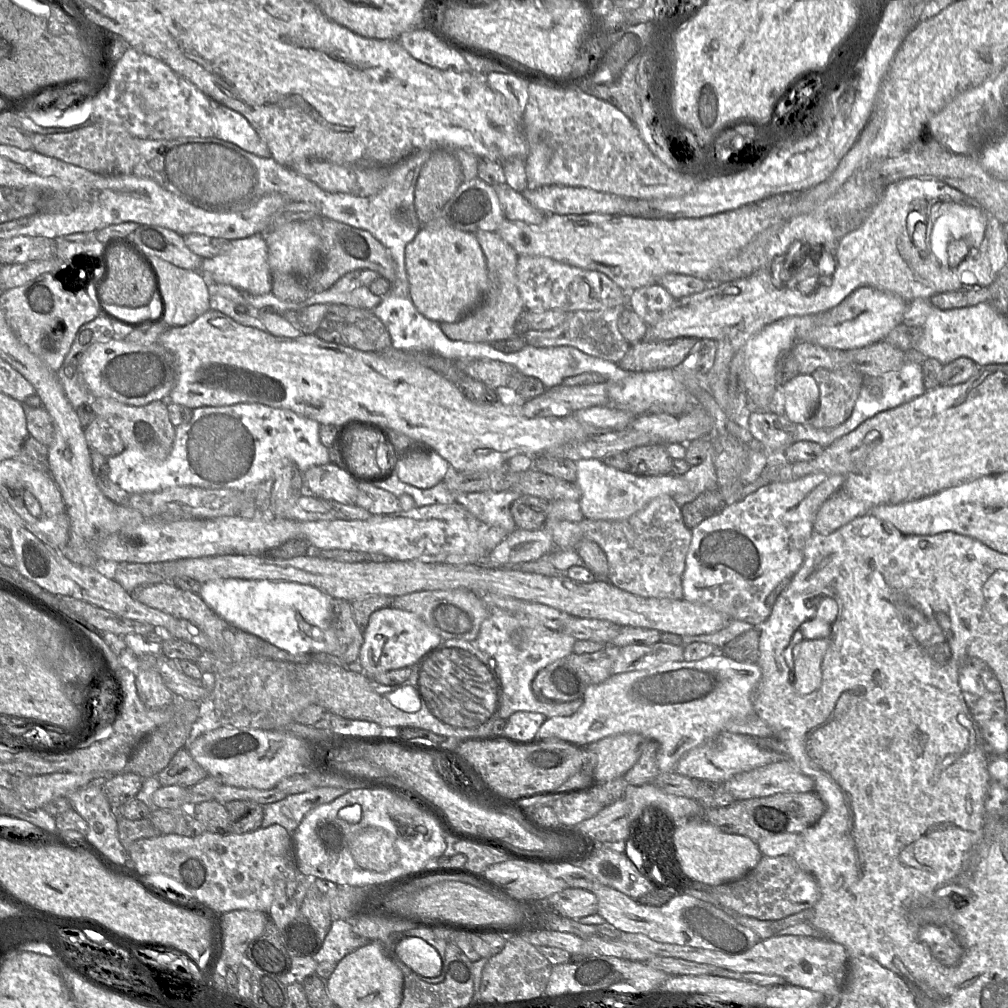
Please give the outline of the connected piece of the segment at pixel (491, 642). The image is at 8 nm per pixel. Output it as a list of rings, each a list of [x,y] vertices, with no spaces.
[[[489,605],[489,615],[481,624],[477,638],[471,643],[495,662],[501,684],[498,717],[507,720],[517,711],[540,713],[547,718],[574,714],[583,704],[582,697],[562,703],[541,702],[532,691],[532,681],[547,665],[572,654],[576,641],[574,637],[549,629],[534,619]]]

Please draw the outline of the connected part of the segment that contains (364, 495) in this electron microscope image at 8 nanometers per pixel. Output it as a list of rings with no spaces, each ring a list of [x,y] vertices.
[[[359,481],[356,505],[372,515],[395,515],[401,512],[401,505],[396,496],[376,486],[377,482]]]

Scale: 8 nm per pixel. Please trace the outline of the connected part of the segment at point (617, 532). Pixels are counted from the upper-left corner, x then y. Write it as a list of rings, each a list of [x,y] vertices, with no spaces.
[[[667,494],[660,495],[625,520],[594,520],[585,517],[580,522],[546,520],[544,527],[551,533],[554,549],[575,549],[582,539],[589,539],[599,544],[608,561],[608,581],[616,587],[642,597],[683,599],[682,576],[692,540],[692,531],[685,525],[681,507],[673,497]]]

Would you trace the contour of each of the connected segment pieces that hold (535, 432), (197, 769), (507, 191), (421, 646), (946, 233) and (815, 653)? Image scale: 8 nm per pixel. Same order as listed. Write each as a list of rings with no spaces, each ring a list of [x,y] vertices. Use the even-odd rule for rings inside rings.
[[[209,309],[188,325],[167,328],[158,343],[176,360],[175,384],[168,401],[191,409],[238,403],[263,404],[291,410],[320,425],[336,427],[350,418],[368,420],[434,450],[458,472],[490,472],[518,453],[540,455],[601,431],[578,421],[572,413],[563,417],[527,418],[517,403],[473,402],[456,383],[419,363],[396,363],[380,351],[361,351],[345,346],[341,335],[333,328],[319,328],[315,335],[300,335],[295,339],[280,338],[241,325],[222,312]]]
[[[187,749],[179,750],[162,769],[157,778],[161,786],[177,785],[191,788],[208,776]]]
[[[507,183],[493,185],[492,187],[495,189],[506,219],[538,225],[546,218],[547,214],[532,206],[523,197],[522,192],[515,191]]]
[[[386,607],[373,612],[363,630],[358,663],[367,676],[382,672],[410,667],[417,663],[426,653],[435,649],[442,639],[426,623],[412,612]]]
[[[937,203],[930,210],[927,224],[929,251],[946,257],[949,246],[955,244],[955,239],[961,238],[961,231],[964,230],[969,230],[966,241],[979,244],[983,238],[986,217],[987,213],[979,205]]]
[[[828,637],[804,639],[793,648],[793,685],[800,695],[808,695],[822,682],[822,661],[830,645]]]

